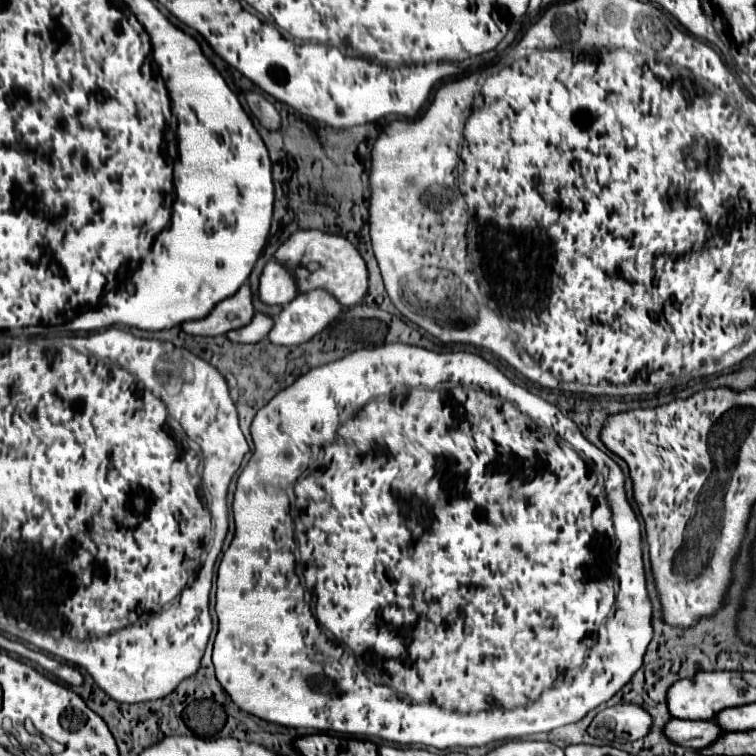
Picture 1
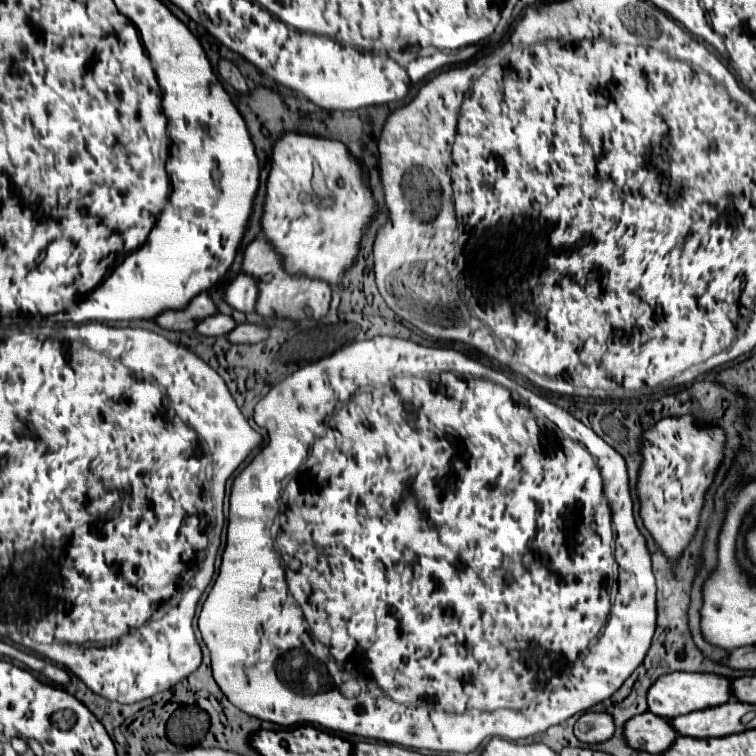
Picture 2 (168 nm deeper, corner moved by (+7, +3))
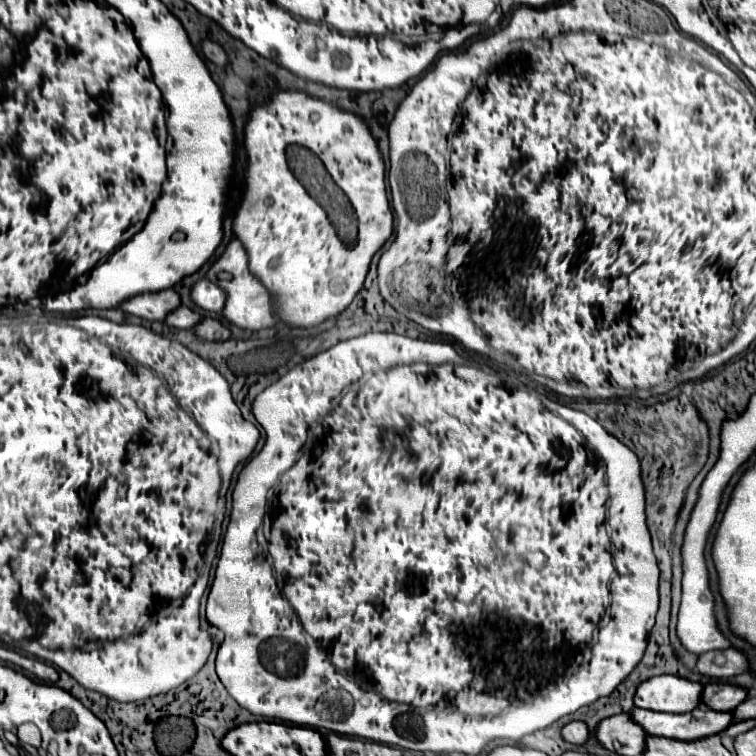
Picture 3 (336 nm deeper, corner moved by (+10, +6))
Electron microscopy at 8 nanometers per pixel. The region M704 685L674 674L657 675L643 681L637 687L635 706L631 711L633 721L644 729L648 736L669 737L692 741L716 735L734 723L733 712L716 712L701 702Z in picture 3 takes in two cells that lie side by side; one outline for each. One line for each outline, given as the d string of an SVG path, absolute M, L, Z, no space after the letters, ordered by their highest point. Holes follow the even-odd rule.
M674 674L657 675L637 687L633 700L636 707L664 713L689 712L701 702L704 685Z
M703 703L692 711L680 714L650 711L636 706L629 712L633 721L636 721L648 736L687 741L716 735L734 723L733 712L716 712Z

